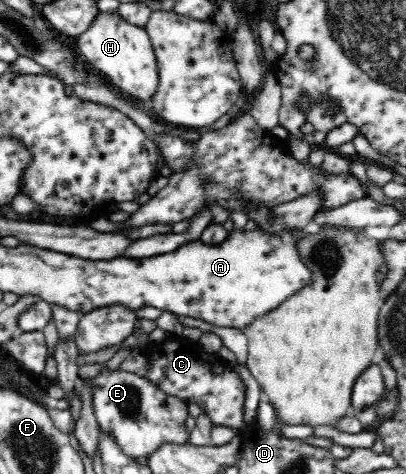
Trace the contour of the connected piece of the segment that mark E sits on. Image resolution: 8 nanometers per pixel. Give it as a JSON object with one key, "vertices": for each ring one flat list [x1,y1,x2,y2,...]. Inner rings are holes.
{"vertices":[[102,367,100,373,91,379,91,401,102,432,106,432,114,443,118,443,120,450,130,457,146,458,164,443,184,444,188,443,190,434,186,428,188,418,188,406,186,401,172,395,164,394,160,386,138,373,129,373,121,370,120,367,114,371]]}

